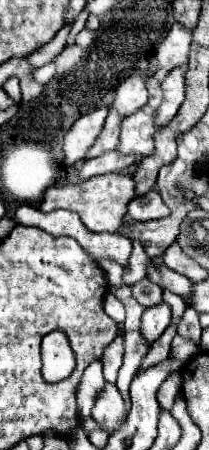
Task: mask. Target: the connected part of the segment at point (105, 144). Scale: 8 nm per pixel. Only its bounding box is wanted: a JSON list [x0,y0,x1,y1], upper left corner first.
[86,108,120,158]

